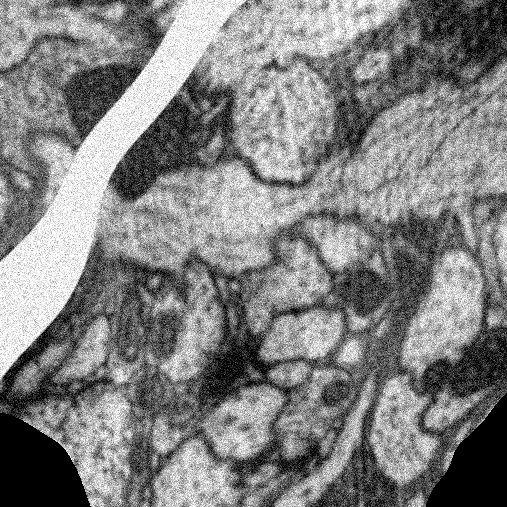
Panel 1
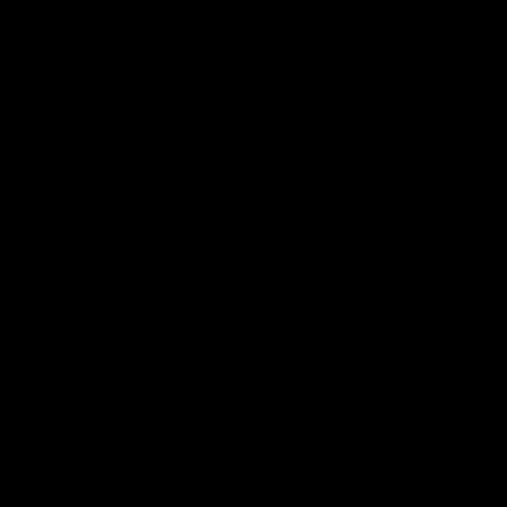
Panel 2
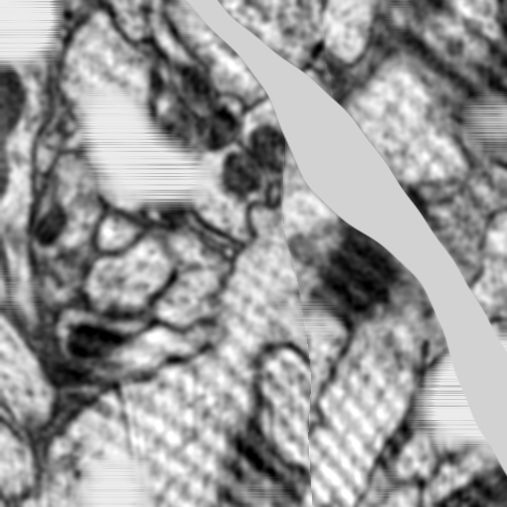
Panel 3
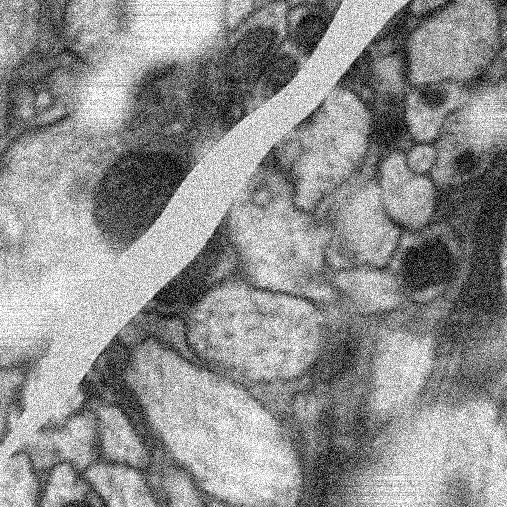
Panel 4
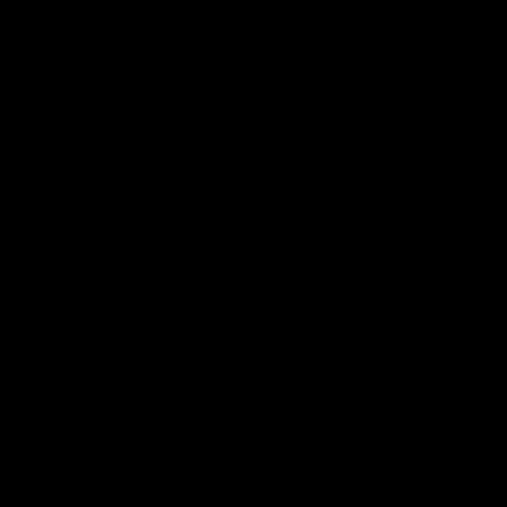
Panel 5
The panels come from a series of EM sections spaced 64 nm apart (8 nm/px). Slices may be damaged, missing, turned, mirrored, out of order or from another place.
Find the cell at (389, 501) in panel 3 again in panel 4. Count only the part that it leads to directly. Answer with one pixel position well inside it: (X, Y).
(122, 489)

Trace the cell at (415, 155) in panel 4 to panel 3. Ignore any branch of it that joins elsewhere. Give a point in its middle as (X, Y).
(116, 234)

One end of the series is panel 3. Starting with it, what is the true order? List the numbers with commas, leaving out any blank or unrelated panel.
3, 1, 4

